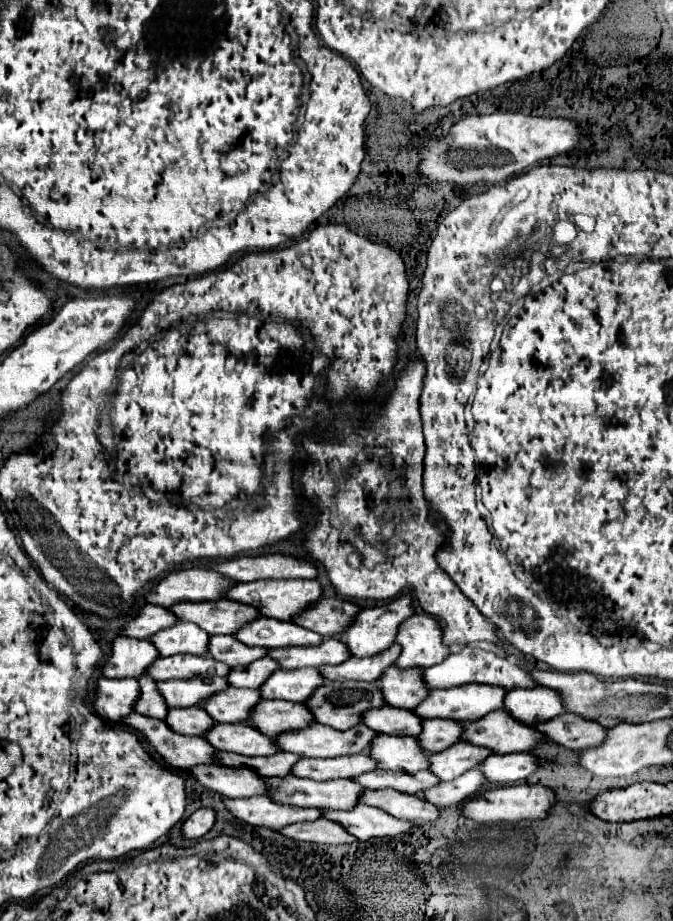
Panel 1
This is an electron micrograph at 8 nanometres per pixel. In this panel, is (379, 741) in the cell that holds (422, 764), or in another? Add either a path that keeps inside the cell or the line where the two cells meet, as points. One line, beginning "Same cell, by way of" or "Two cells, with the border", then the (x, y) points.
Same cell, by way of (401, 754)

